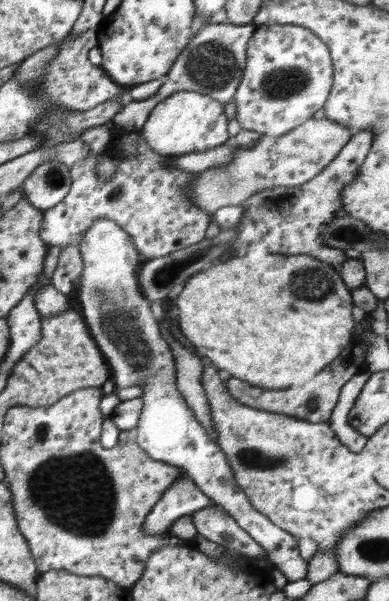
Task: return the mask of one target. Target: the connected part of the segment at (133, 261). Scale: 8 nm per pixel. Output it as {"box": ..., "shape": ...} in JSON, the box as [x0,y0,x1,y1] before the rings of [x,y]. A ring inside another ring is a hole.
{"box":[77,218,308,583],"shape":[[[99,218],[94,222],[78,244],[83,271],[77,289],[83,319],[107,359],[115,393],[121,388],[144,387],[142,401],[145,410],[138,426],[138,448],[152,460],[167,462],[187,472],[206,497],[222,507],[266,550],[270,567],[280,570],[290,583],[305,579],[308,562],[299,553],[298,538],[278,528],[265,514],[260,514],[250,505],[235,481],[226,455],[210,440],[178,392],[175,360],[169,344],[162,338],[157,307],[146,300],[139,289],[137,278],[143,261],[131,240],[129,234],[109,218]]]}

